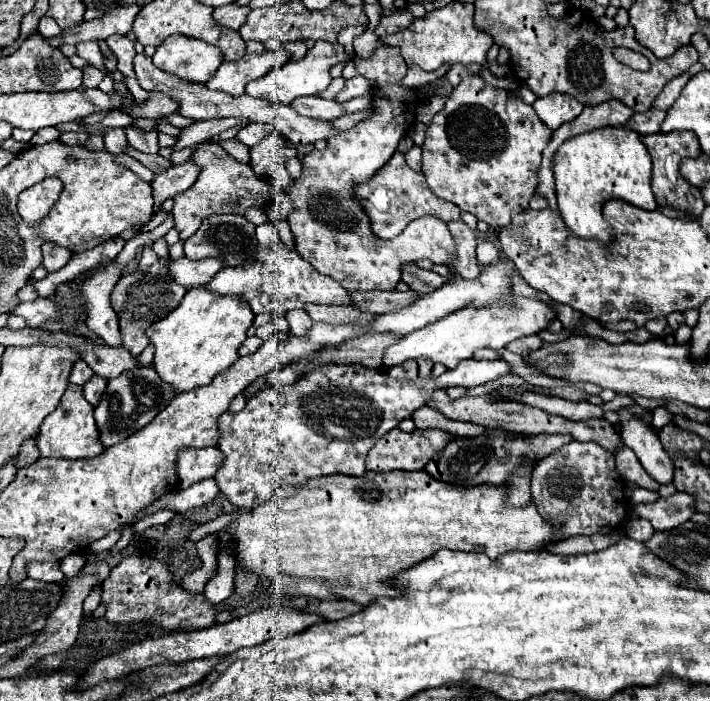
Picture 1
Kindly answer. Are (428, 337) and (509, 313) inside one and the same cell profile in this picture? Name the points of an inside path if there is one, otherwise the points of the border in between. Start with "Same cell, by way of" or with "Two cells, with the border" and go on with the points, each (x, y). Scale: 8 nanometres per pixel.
Same cell, by way of (497, 326)

